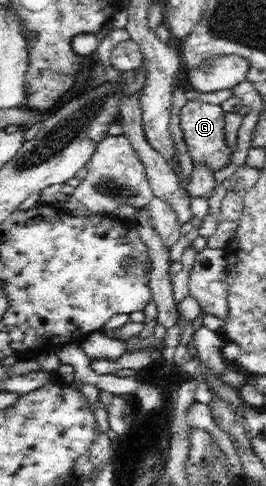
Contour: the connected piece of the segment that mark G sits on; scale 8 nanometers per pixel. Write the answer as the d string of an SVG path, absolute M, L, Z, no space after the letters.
M190 101L181 111L181 128L192 163L196 168L206 168L215 173L232 162L236 149L226 142L226 115L221 106Z

